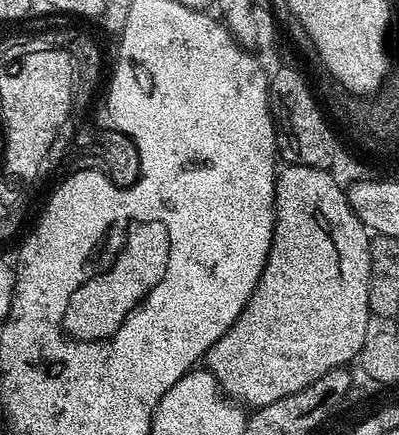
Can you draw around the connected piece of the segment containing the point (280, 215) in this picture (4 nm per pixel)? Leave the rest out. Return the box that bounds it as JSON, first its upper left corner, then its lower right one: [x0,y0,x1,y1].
[205,164,373,407]

